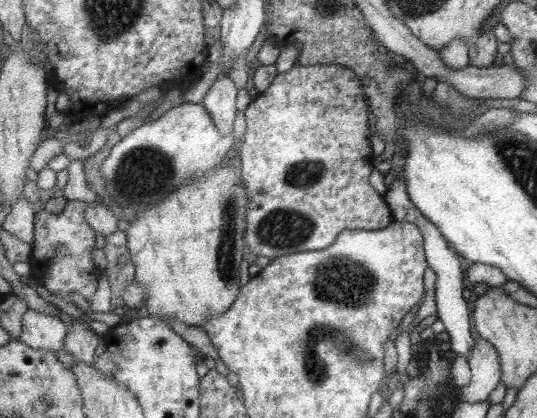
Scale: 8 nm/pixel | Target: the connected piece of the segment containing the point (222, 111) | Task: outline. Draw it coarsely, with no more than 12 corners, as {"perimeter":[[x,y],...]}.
{"perimeter":[[215,77],[201,106],[222,137],[231,135],[237,87]]}

